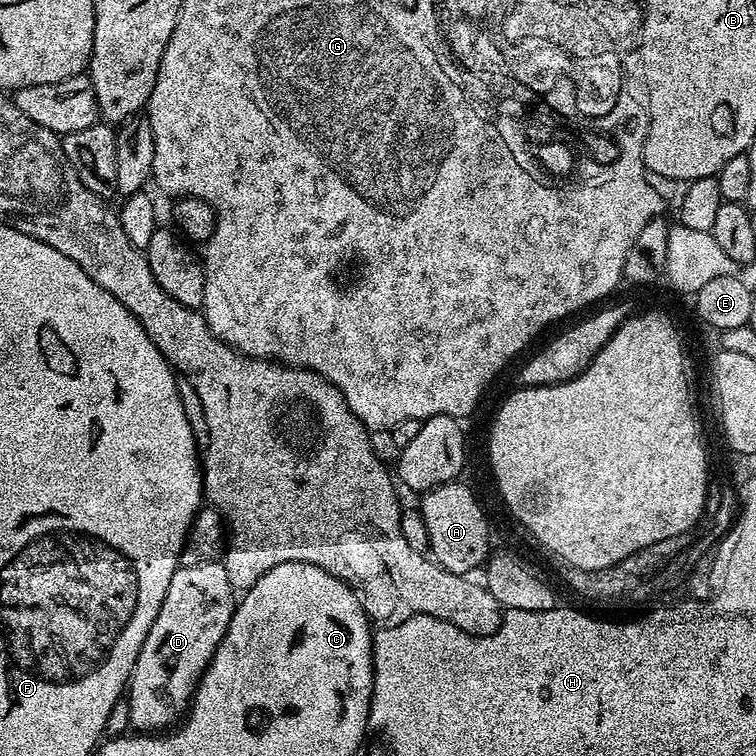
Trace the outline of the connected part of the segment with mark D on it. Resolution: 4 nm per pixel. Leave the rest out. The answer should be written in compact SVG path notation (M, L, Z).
M219 559L177 568L174 578L170 578L166 598L162 598L158 618L154 618L154 626L150 626L146 642L142 642L132 677L128 679L126 699L130 706L130 725L137 733L156 734L171 729L187 713L196 685L218 650L237 603L237 593L230 586L230 578L226 578L226 570Z

